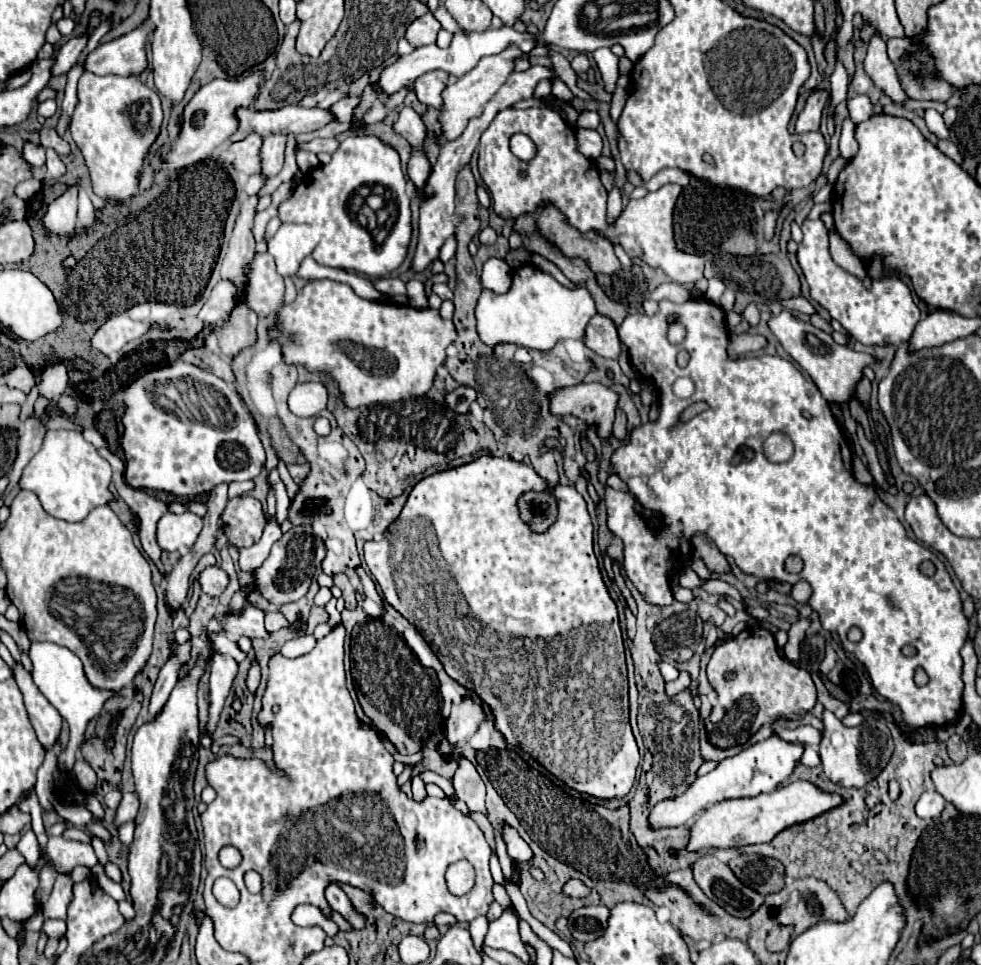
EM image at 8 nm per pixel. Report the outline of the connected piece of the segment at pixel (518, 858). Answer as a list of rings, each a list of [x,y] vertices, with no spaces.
[[[505,826],[501,834],[503,834],[503,840],[507,842],[507,852],[509,852],[509,856],[511,856],[515,862],[529,862],[529,858],[533,856],[533,852],[531,852],[531,848],[525,844],[525,840],[517,834],[517,830],[511,828],[511,826]]]

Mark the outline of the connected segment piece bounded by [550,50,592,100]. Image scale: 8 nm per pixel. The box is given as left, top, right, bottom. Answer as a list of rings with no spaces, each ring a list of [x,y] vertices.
[[[551,50],[550,59],[555,67],[556,75],[569,87],[575,97],[581,99],[592,99],[589,94],[581,90],[576,84],[576,72],[572,69],[570,62],[560,53]]]

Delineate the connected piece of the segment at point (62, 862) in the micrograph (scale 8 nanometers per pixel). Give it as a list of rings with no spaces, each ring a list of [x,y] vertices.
[[[51,836],[47,844],[47,852],[53,858],[53,864],[59,872],[67,874],[75,866],[91,866],[97,864],[97,856],[91,844],[79,844],[75,840],[63,840],[61,836]]]

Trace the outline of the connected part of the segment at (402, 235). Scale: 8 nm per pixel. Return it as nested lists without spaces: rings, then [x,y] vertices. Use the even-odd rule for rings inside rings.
[[[351,134],[341,142],[339,150],[333,152],[329,164],[315,168],[301,180],[301,184],[297,184],[291,198],[279,206],[279,218],[281,222],[311,224],[321,232],[321,242],[313,252],[313,258],[319,264],[351,270],[369,278],[383,278],[397,270],[407,256],[407,246],[411,240],[409,202],[397,150],[381,142],[377,136]],[[359,184],[391,184],[391,188],[395,188],[395,196],[399,196],[399,220],[395,220],[395,228],[387,232],[387,240],[383,240],[383,244],[375,244],[375,236],[371,236],[371,232],[363,232],[359,224],[351,224],[351,220],[347,220],[347,196],[351,196]]]

